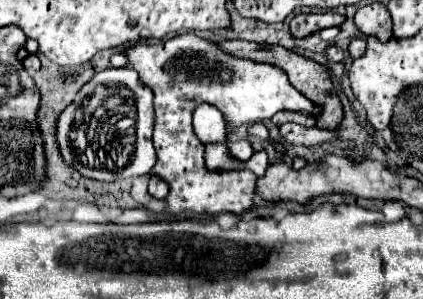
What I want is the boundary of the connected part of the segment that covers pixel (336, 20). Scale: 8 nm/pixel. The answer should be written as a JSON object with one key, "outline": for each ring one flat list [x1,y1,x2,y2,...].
{"outline":[[331,12,323,14,299,14,291,20,291,34,293,38,307,38,313,32,319,32,323,28,339,26,344,22,344,16]]}

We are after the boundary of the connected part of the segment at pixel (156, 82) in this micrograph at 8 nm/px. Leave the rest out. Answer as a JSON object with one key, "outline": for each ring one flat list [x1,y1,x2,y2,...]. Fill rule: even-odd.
{"outline":[[179,34,157,46,135,44,125,50,125,56,137,70,141,82,147,84,155,96,153,146,157,150,157,164,151,174,169,184,163,208,171,214,185,210,197,214,243,214,249,210,253,206,257,176,248,169,213,172,205,168,205,144,195,136,191,124,193,108,197,108,197,104,213,104,221,110,227,128,239,128,243,124,269,120,279,110,313,114,313,104,289,84,281,68,229,56,221,52,217,42,209,42,197,34]]}

